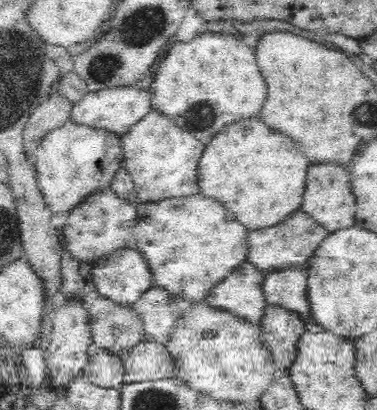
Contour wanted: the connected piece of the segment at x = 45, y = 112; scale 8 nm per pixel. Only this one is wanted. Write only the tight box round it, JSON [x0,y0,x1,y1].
[23,90,73,161]

